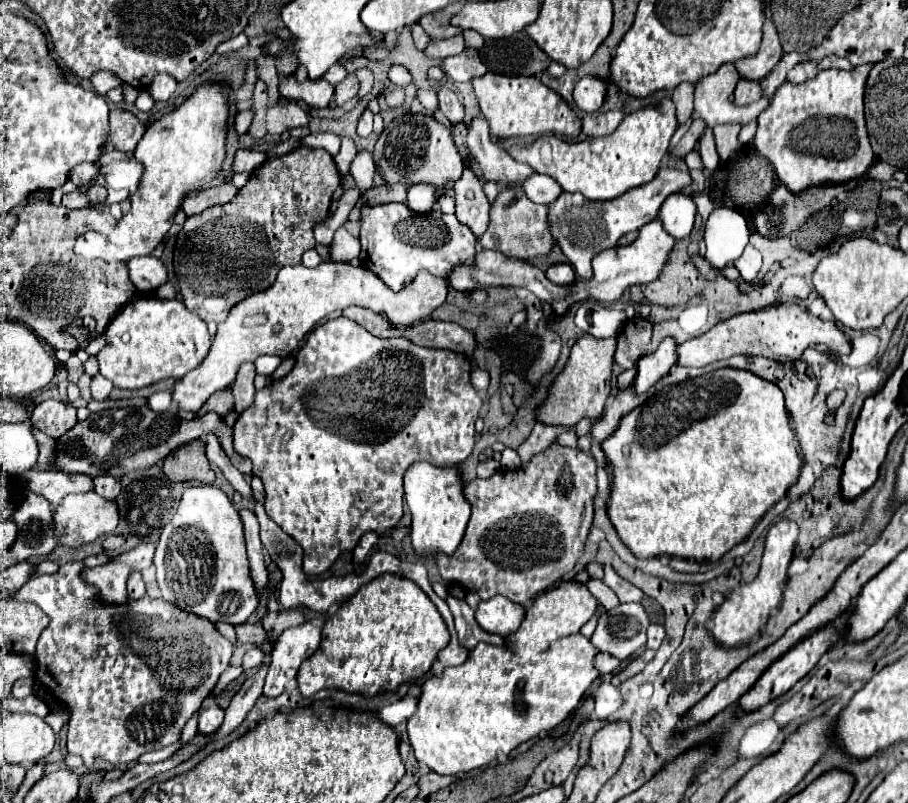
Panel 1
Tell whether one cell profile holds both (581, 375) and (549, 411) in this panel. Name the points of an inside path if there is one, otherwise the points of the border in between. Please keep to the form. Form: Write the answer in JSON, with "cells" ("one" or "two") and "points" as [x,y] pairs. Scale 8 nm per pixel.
{"cells":"one","points":[[566,394]]}

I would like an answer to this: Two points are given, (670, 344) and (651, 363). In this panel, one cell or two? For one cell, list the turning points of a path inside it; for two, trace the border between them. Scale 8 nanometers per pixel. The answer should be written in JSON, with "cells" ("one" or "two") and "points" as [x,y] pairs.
{"cells":"one","points":[[664,361]]}

